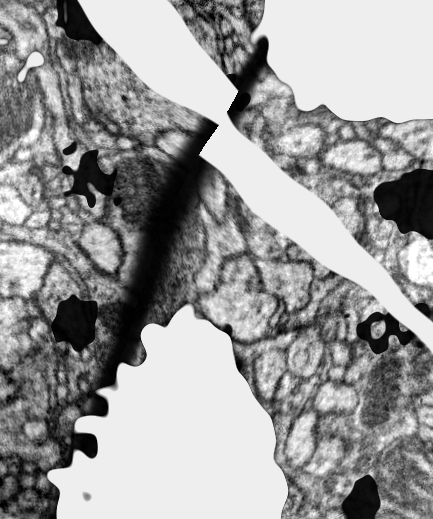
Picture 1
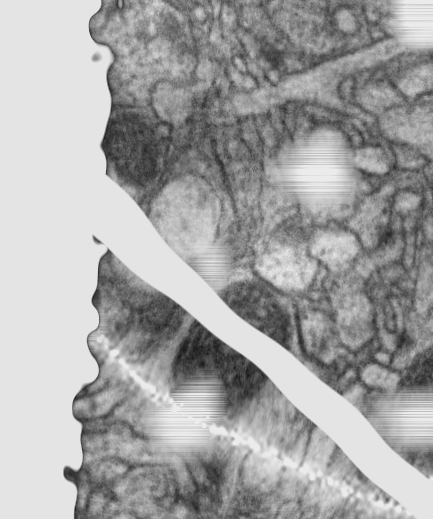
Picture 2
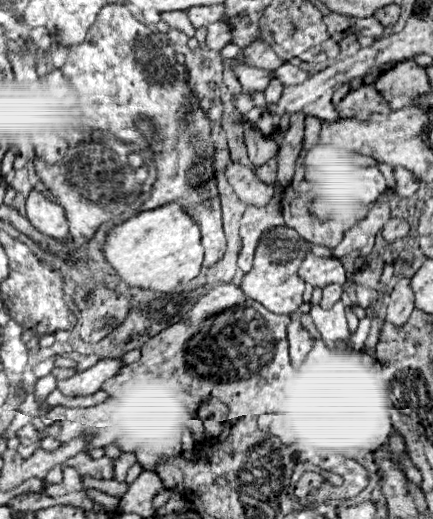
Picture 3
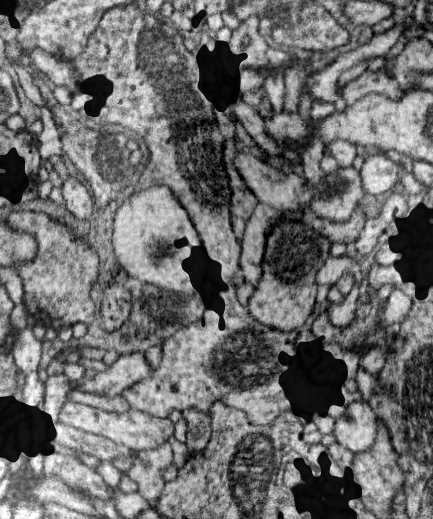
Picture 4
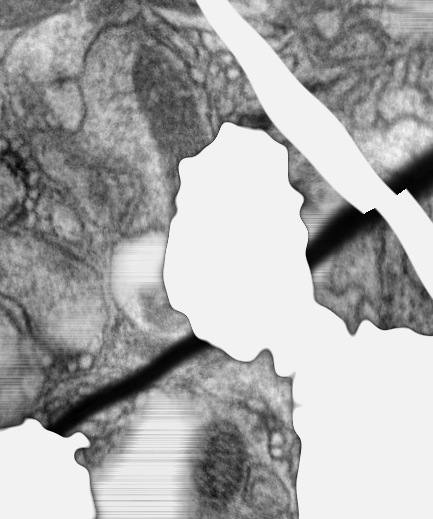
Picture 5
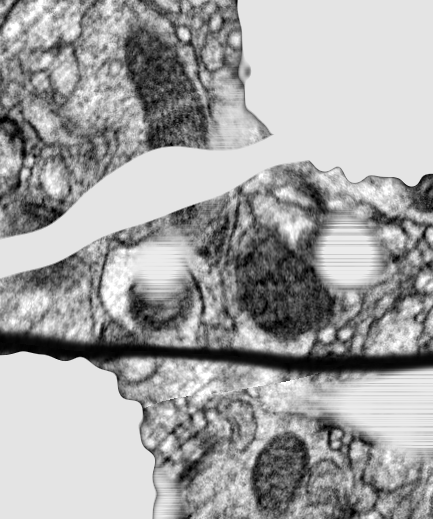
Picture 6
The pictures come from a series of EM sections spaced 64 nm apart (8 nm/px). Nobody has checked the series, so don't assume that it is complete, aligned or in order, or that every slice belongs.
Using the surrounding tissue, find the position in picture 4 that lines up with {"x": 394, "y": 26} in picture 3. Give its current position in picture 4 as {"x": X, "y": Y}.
{"x": 410, "y": 10}

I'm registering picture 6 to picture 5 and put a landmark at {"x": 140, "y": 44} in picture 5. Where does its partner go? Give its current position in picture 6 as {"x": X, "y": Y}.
{"x": 130, "y": 10}

